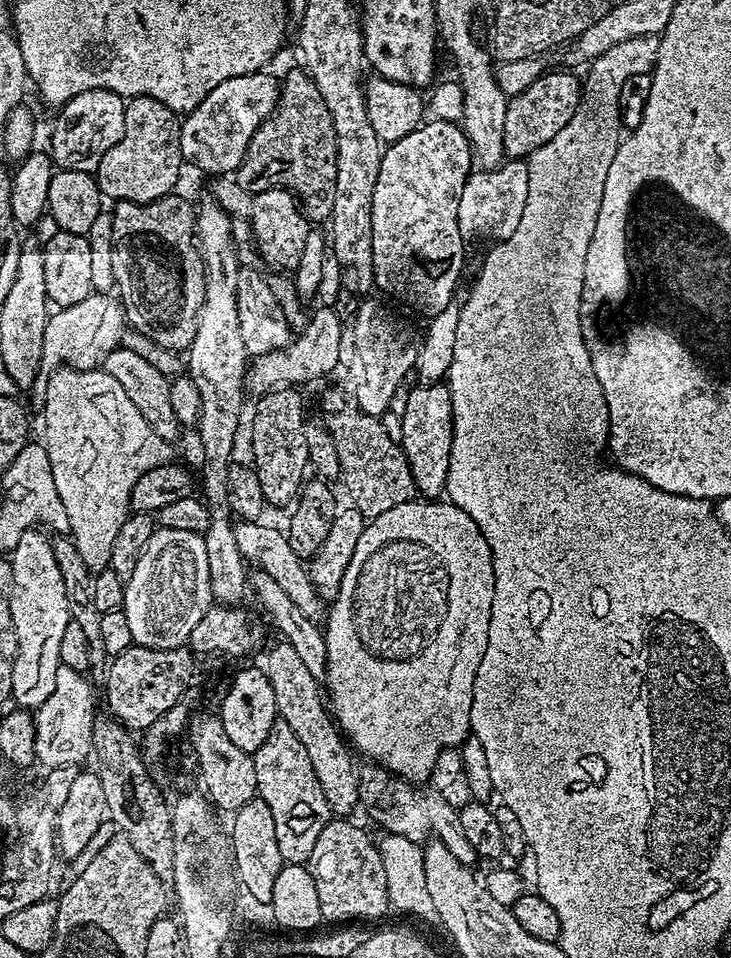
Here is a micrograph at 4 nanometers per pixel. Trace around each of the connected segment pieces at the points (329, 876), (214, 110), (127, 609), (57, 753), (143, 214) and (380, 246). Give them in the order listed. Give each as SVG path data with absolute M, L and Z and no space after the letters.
M333 818L326 826L322 826L322 834L318 834L318 842L314 842L314 850L307 862L307 870L314 878L314 887L318 889L318 906L322 906L322 917L332 922L368 922L376 920L390 912L387 894L386 869L377 841L371 840L362 829L348 818Z
M249 74L246 76L239 76L238 78L228 81L227 84L219 84L218 86L214 86L210 92L202 98L202 102L197 104L196 109L193 110L193 112L187 113L187 115L180 120L180 159L185 165L196 163L202 171L213 172L213 177L216 178L223 177L225 174L235 173L236 167L240 165L242 158L246 154L250 138L254 138L254 134L258 130L258 126L264 121L264 119L266 119L266 117L268 117L268 115L272 113L274 106L280 97L280 84L278 83L278 80L275 80L272 76L264 75L265 74Z
M157 527L146 542L146 550L142 550L142 558L138 558L138 566L134 566L134 574L122 588L122 609L133 645L150 650L185 647L194 626L213 604L203 535Z
M61 667L58 674L54 674L54 690L42 706L35 709L34 719L36 721L36 733L34 734L34 750L36 751L36 760L44 763L45 769L61 768L62 766L83 765L82 762L87 756L93 755L92 751L92 723L95 722L98 715L96 709L96 700L92 697L92 688L88 685L87 675L81 672L75 672L66 667Z
M169 194L149 204L121 200L111 213L115 291L124 306L127 327L180 354L194 342L206 282L204 262L196 246L193 205L176 195Z
M429 119L419 127L406 134L398 141L389 143L383 149L381 169L378 170L378 180L375 183L373 194L373 278L375 287L384 291L386 295L393 296L400 304L405 304L412 312L424 318L438 315L446 306L450 306L456 296L456 283L460 280L460 271L464 268L464 247L466 241L458 230L458 202L462 195L462 188L466 184L469 173L473 171L472 150L468 144L464 129L459 123L450 121L436 121Z

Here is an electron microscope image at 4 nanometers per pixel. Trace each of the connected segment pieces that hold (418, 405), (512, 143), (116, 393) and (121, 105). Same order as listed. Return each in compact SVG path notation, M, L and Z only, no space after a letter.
M447 383L417 387L405 398L404 410L399 413L402 424L399 446L406 454L417 493L425 501L432 502L435 496L443 497L448 486L452 457L452 403Z
M547 71L533 85L508 100L504 150L509 157L527 158L554 138L579 111L583 92L581 79L568 72Z
M67 366L57 368L60 369L49 378L48 385L44 388L44 437L42 437L42 443L46 454L50 454L50 470L54 470L54 486L58 486L58 498L62 498L62 506L66 506L68 532L70 536L73 536L72 544L76 547L76 556L90 571L105 571L110 562L110 546L114 546L114 534L118 534L118 530L122 530L122 522L130 515L131 491L134 490L136 481L142 474L154 470L155 467L171 465L174 460L172 458L173 445L162 439L153 430L150 422L146 422L146 418L142 418L138 406L134 406L134 402L130 402L130 394L126 394L126 390L122 390L122 386L118 386L118 382L114 382L114 378L110 378L102 370L81 372L79 368Z
M91 88L65 102L57 111L60 113L52 128L53 165L65 172L95 173L98 162L102 162L102 154L124 137L125 107L125 97L101 88Z

